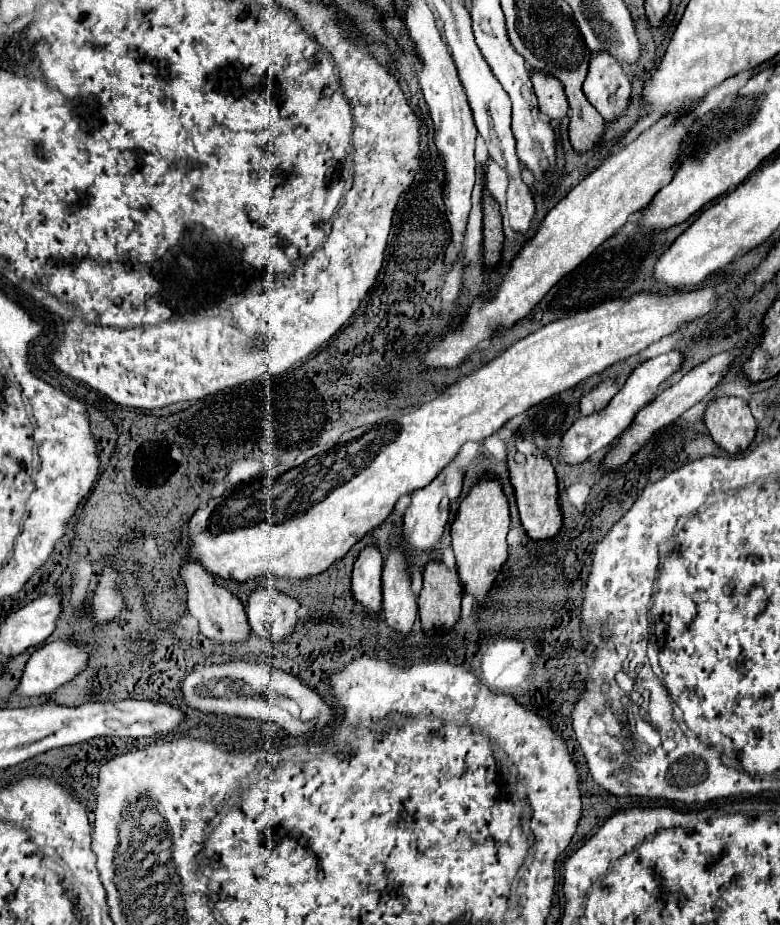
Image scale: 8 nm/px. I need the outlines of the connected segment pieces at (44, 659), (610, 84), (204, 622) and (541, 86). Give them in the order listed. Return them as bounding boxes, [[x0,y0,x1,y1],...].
[[17,640,87,696],[583,50,631,120],[181,562,251,644],[531,70,569,120]]

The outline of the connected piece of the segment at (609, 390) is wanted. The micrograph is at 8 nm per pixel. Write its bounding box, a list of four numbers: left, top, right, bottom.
[581,380,619,416]

